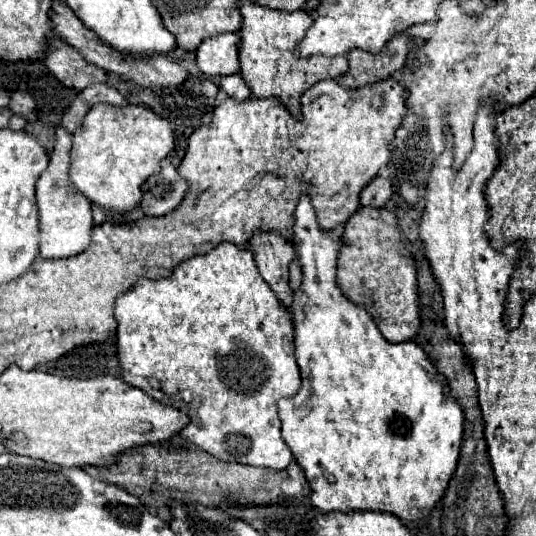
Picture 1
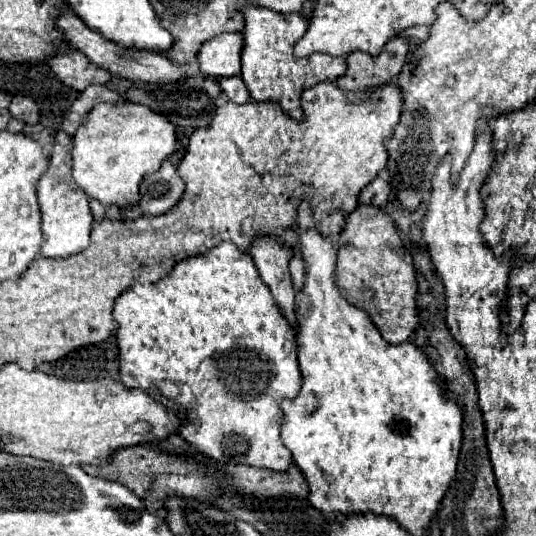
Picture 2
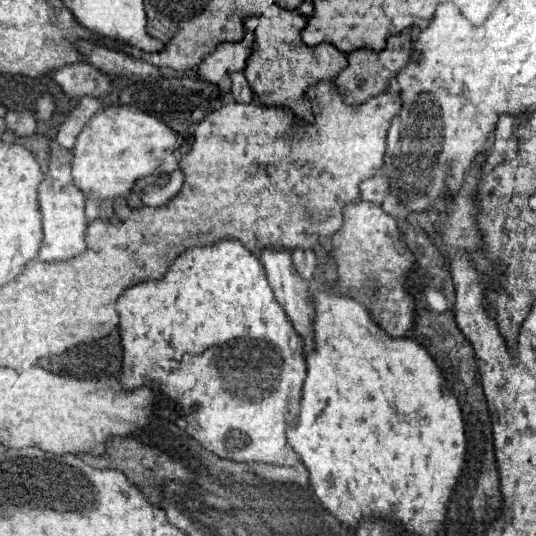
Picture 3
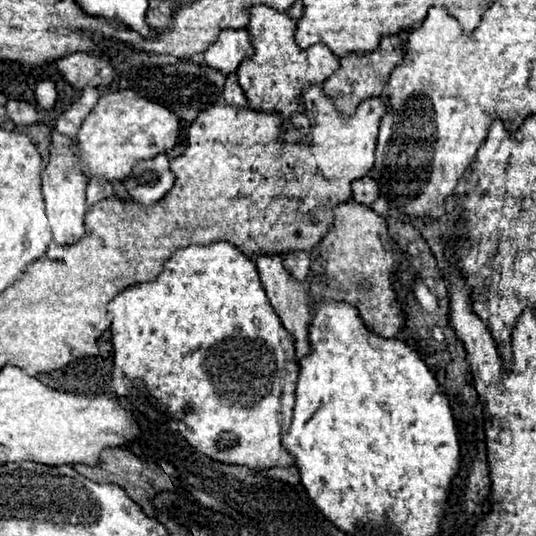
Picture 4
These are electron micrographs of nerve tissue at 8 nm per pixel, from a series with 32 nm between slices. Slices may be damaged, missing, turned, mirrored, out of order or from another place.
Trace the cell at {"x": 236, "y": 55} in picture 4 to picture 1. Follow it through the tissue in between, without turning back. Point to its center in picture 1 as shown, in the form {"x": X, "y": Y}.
{"x": 218, "y": 56}

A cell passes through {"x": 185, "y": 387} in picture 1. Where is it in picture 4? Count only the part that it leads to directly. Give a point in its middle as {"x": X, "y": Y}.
{"x": 202, "y": 343}

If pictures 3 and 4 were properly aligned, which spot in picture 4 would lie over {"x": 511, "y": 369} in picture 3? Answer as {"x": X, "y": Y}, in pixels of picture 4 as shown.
{"x": 503, "y": 369}

